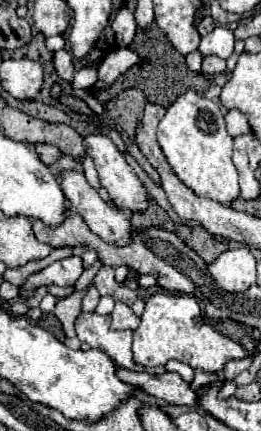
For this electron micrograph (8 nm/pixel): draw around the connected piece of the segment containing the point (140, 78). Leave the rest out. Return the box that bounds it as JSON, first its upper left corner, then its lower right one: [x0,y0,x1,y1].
[108,23,210,107]

